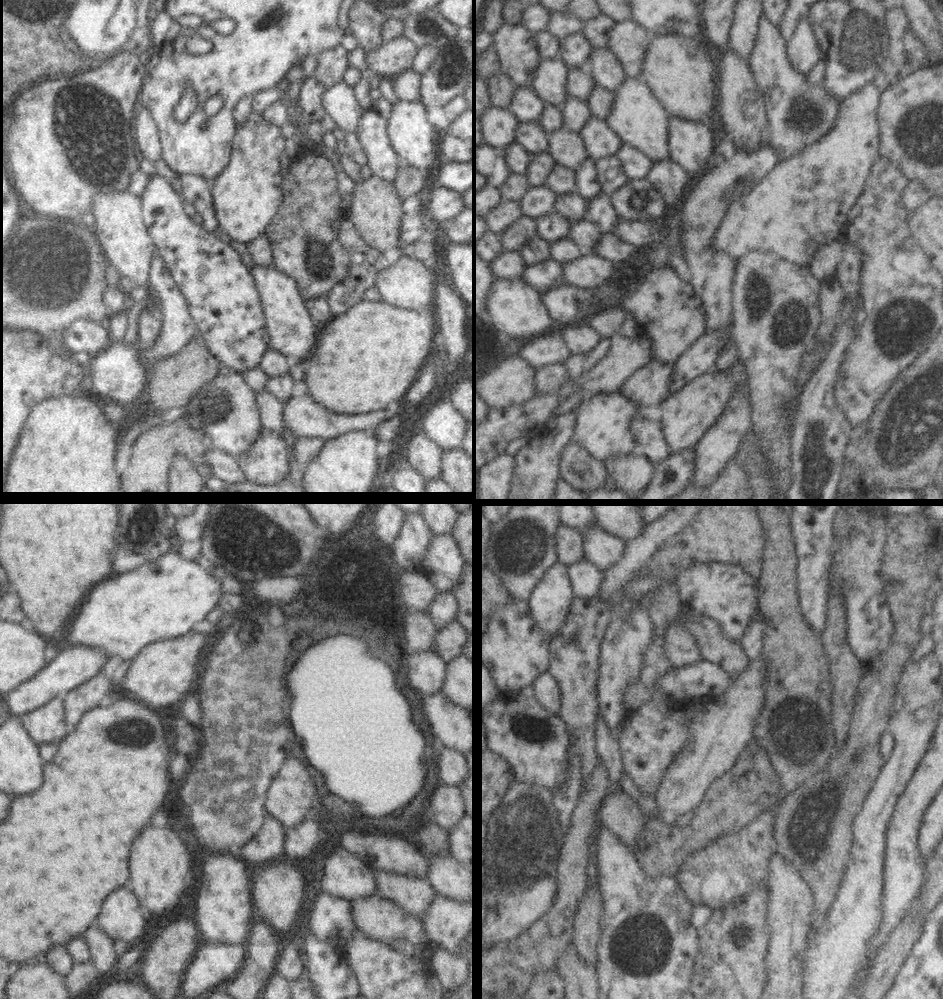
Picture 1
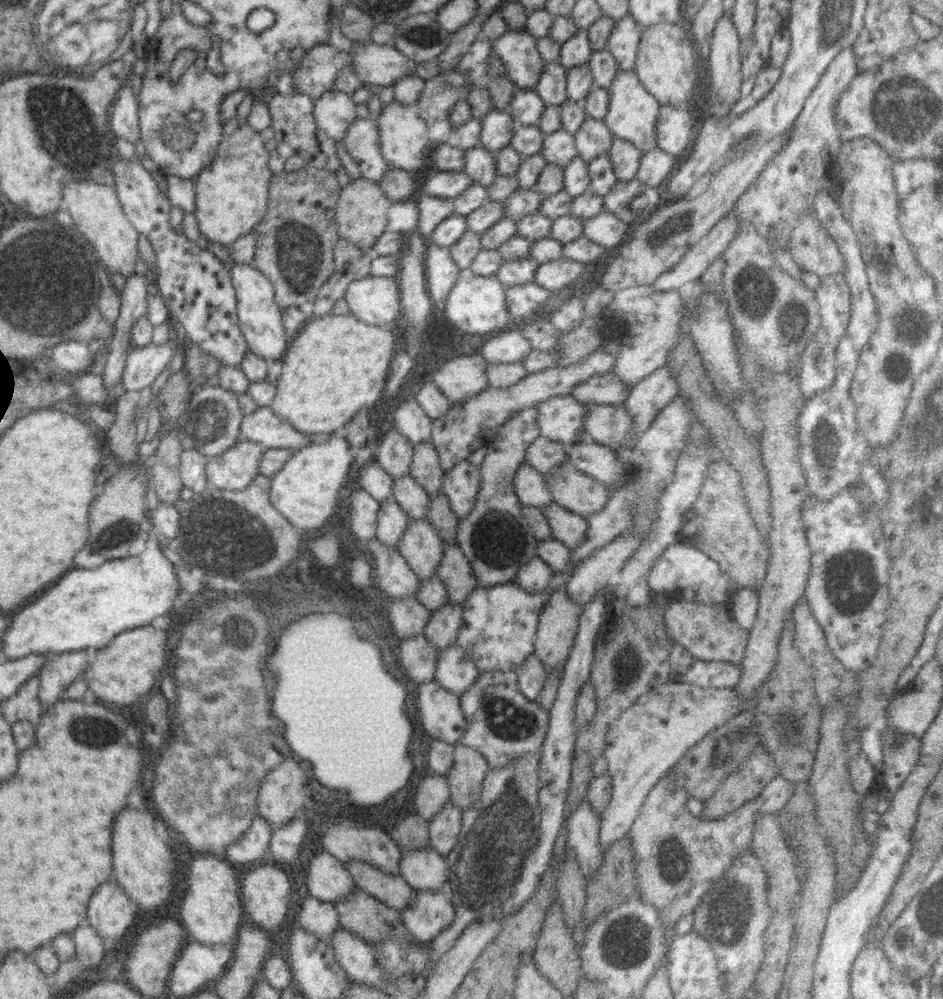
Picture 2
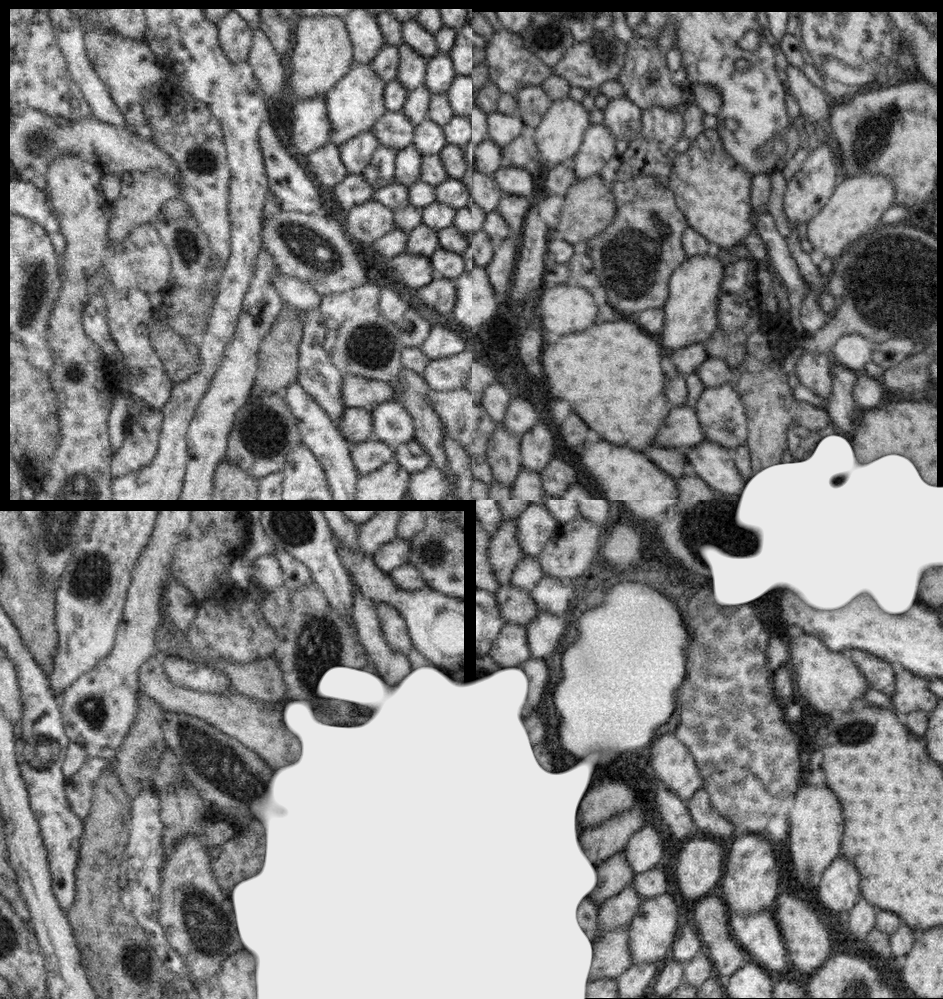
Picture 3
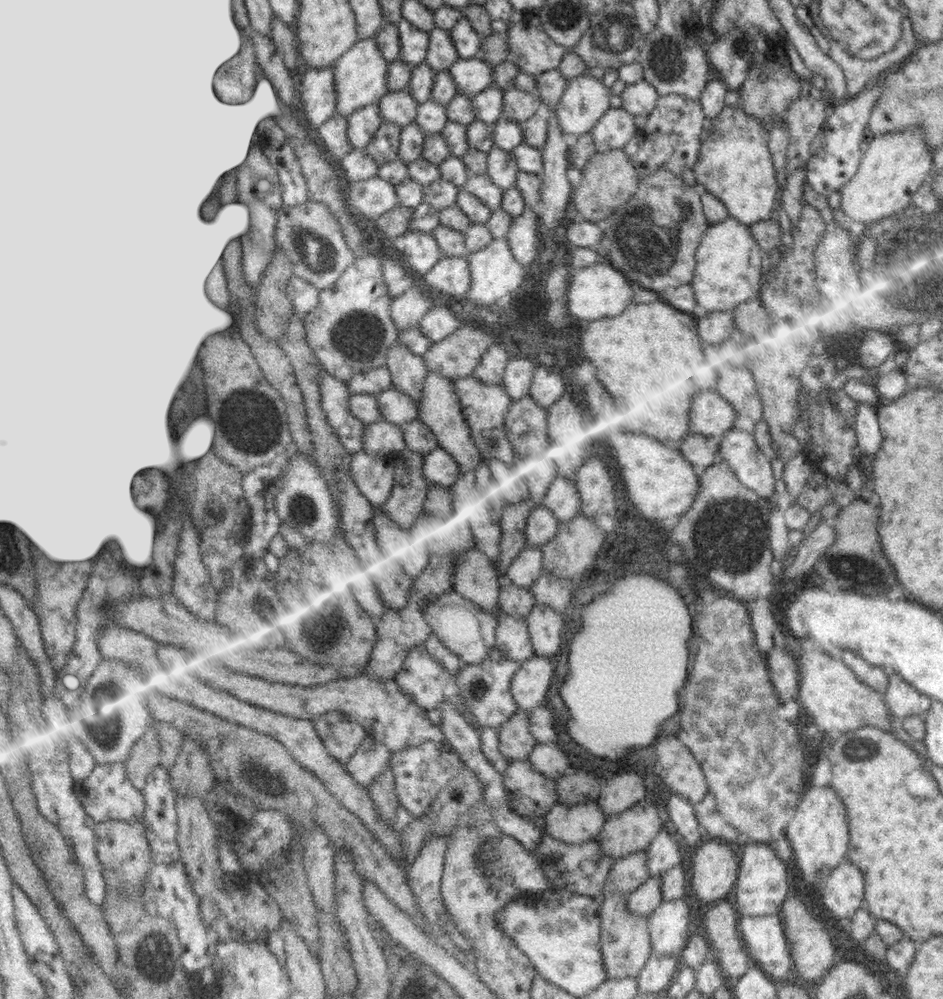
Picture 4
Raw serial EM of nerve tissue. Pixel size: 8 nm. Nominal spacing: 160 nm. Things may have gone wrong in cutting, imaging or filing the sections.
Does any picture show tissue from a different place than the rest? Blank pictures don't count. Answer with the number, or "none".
none

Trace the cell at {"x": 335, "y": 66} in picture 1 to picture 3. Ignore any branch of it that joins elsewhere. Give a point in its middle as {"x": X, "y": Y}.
{"x": 646, "y": 82}

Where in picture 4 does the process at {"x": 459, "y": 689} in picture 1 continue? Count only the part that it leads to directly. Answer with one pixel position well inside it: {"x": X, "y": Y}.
{"x": 513, "y": 640}

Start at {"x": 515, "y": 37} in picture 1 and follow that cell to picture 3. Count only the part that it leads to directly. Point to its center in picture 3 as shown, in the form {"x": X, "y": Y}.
{"x": 467, "y": 56}

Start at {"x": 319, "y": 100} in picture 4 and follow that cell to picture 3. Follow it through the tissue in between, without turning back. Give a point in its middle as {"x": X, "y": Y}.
{"x": 310, "y": 127}

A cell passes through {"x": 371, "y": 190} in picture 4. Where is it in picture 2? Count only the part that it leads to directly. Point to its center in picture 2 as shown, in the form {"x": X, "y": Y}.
{"x": 602, "y": 228}

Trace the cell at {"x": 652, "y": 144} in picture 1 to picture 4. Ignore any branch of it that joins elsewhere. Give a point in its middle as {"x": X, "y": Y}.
{"x": 359, "y": 77}

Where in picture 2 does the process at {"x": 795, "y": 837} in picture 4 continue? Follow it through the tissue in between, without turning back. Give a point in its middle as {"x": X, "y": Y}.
{"x": 142, "y": 861}

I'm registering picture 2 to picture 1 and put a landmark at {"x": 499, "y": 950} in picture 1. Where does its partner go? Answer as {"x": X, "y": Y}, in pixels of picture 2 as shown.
{"x": 489, "y": 960}

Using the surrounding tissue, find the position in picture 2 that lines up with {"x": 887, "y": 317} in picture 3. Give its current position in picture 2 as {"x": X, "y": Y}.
{"x": 53, "y": 317}

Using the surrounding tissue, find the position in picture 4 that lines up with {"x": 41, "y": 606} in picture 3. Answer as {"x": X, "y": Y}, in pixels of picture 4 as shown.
{"x": 52, "y": 593}

